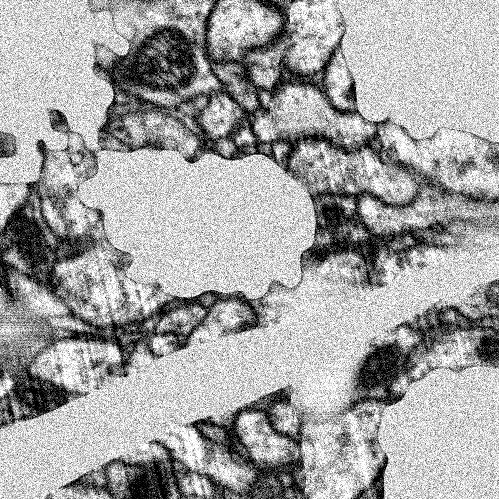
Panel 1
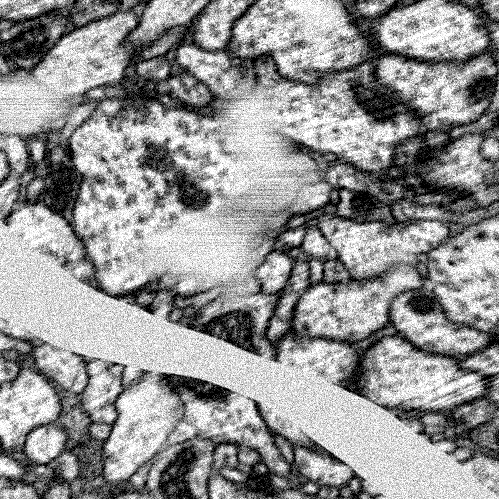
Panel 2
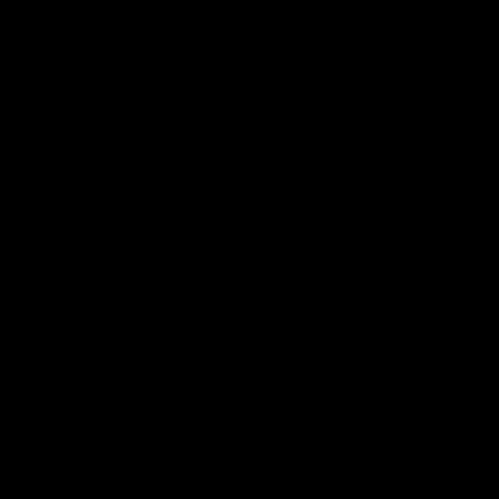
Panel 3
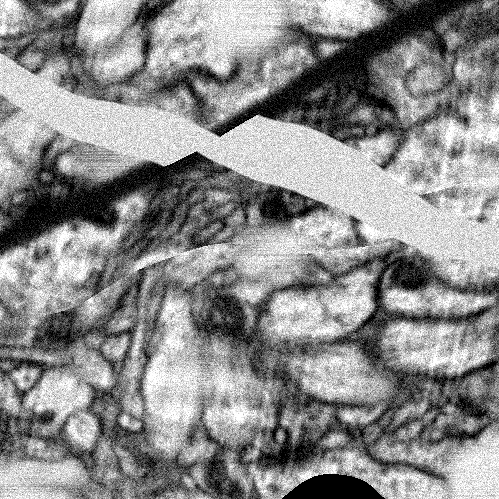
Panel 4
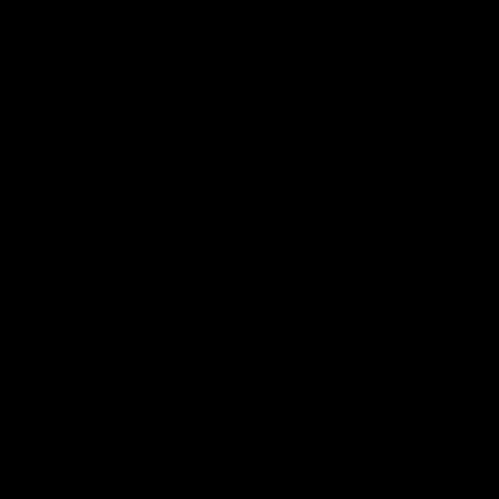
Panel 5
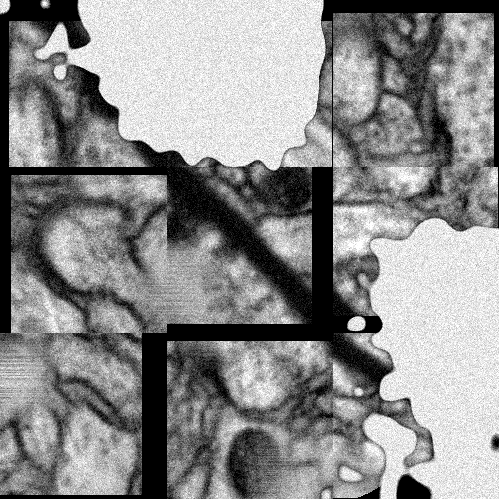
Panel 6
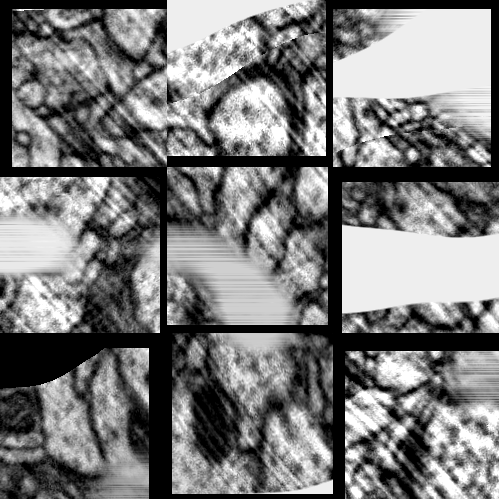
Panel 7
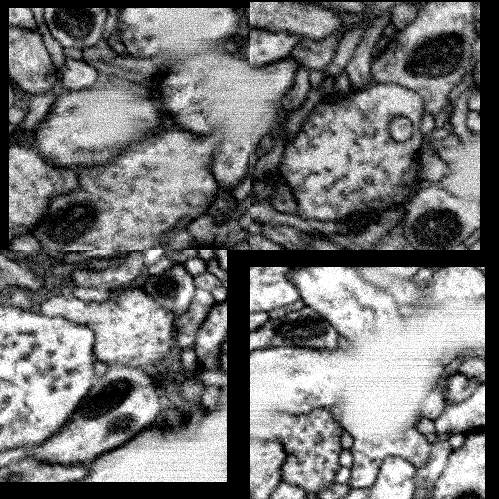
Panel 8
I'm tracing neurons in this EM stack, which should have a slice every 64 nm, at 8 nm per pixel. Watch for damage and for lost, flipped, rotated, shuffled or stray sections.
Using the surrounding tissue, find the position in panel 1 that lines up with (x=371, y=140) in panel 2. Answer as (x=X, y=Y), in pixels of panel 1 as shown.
(x=357, y=284)

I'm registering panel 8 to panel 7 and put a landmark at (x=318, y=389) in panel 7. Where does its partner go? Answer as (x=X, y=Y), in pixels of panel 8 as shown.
(x=13, y=127)

